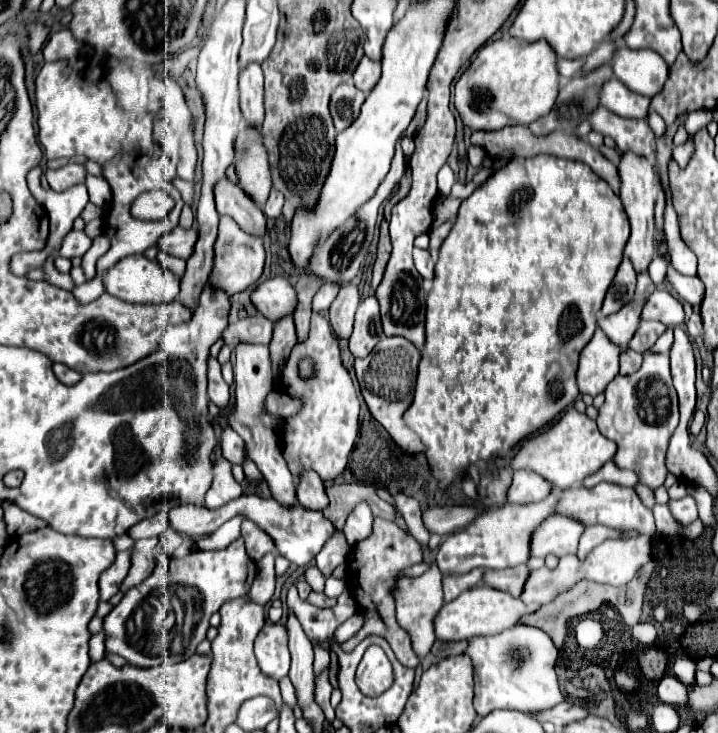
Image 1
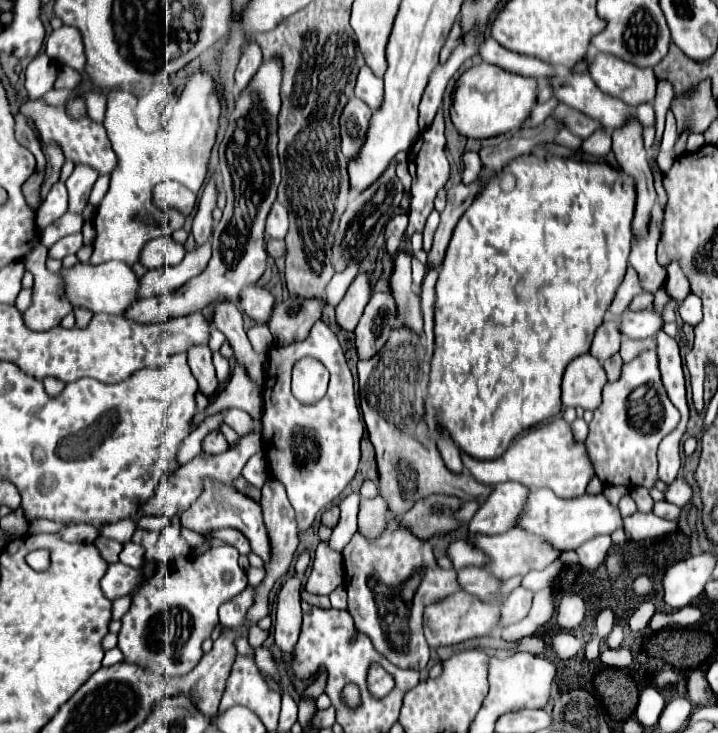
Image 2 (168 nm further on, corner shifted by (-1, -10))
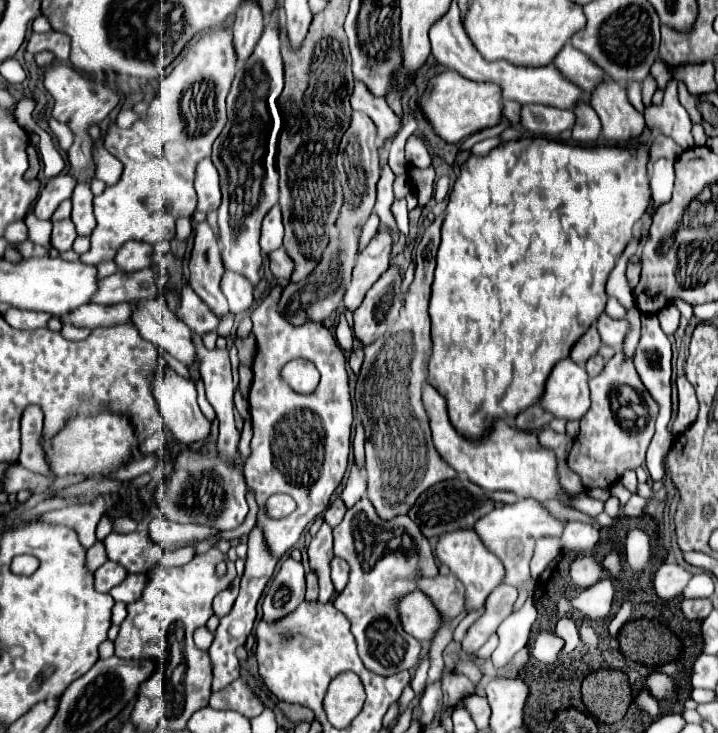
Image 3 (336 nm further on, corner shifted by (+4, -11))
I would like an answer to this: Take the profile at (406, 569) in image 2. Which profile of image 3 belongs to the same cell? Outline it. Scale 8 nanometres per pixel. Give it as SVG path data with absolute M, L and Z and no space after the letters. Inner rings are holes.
M361 498L347 510L343 522L333 528L333 540L335 554L345 558L351 566L349 584L337 594L333 606L351 622L351 634L355 636L363 664L367 664L369 670L383 674L397 674L417 666L421 644L403 630L393 604L397 598L417 588L417 576L439 574L429 540L409 516L395 516L389 522L377 518L373 504L367 498Z

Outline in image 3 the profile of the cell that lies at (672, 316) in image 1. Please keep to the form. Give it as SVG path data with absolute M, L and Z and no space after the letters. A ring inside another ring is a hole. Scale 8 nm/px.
M601 314L595 322L597 326L597 332L601 336L601 342L605 346L613 346L613 348L619 348L625 340L625 334L629 330L629 324L627 320L613 320L609 318L607 314Z

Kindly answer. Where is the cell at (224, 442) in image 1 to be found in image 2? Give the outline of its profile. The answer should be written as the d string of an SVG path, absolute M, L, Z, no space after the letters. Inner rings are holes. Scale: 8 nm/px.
M220 431L210 433L210 435L204 439L202 447L204 447L204 451L206 451L206 453L212 453L212 455L220 455L220 453L230 451L230 445L228 445L226 437L224 437Z

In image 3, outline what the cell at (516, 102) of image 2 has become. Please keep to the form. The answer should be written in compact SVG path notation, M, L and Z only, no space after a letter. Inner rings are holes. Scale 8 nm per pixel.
M453 70L441 72L427 82L425 92L419 98L419 106L423 116L433 126L433 132L445 142L461 142L463 138L481 132L483 128L491 128L501 120L501 88L497 84L481 84L473 80L465 80Z

